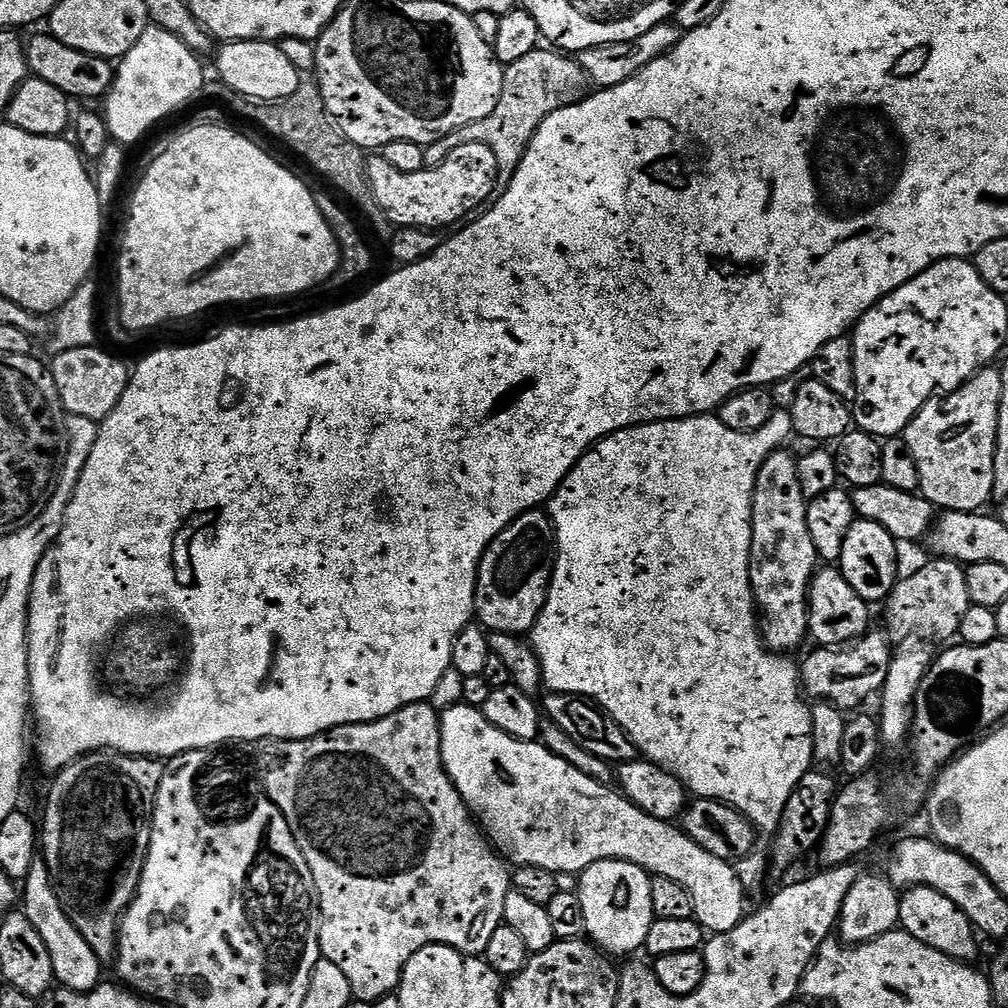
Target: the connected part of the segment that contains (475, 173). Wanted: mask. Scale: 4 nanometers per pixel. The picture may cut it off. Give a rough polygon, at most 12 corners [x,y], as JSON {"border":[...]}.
{"border":[[458,146],[402,174],[367,157],[368,188],[397,229],[448,230],[489,203],[494,150]]}

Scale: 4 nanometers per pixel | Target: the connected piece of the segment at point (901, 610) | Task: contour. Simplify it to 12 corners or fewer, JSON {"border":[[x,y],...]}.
{"border":[[932,558],[897,579],[889,640],[960,631],[972,604],[965,565]]}

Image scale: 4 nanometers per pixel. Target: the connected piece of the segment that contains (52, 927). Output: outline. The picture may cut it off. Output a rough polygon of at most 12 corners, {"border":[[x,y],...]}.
{"border":[[43,859],[22,882],[24,916],[50,950],[56,984],[91,992],[98,954],[66,918]]}

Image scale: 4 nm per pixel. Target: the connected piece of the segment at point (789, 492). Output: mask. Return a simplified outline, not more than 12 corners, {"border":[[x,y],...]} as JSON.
{"border":[[769,454],[752,495],[750,582],[764,643],[809,639],[818,557],[797,457]]}

